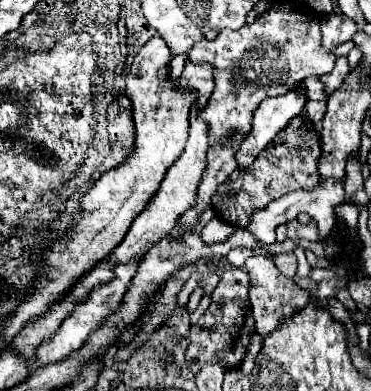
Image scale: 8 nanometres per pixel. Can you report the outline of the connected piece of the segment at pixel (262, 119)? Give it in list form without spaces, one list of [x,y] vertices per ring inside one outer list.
[[[293,90],[285,96],[267,98],[259,104],[253,114],[253,128],[237,152],[237,168],[241,172],[247,172],[257,154],[275,138],[279,130],[283,130],[283,126],[287,126],[291,118],[303,110],[305,102],[307,100]]]

